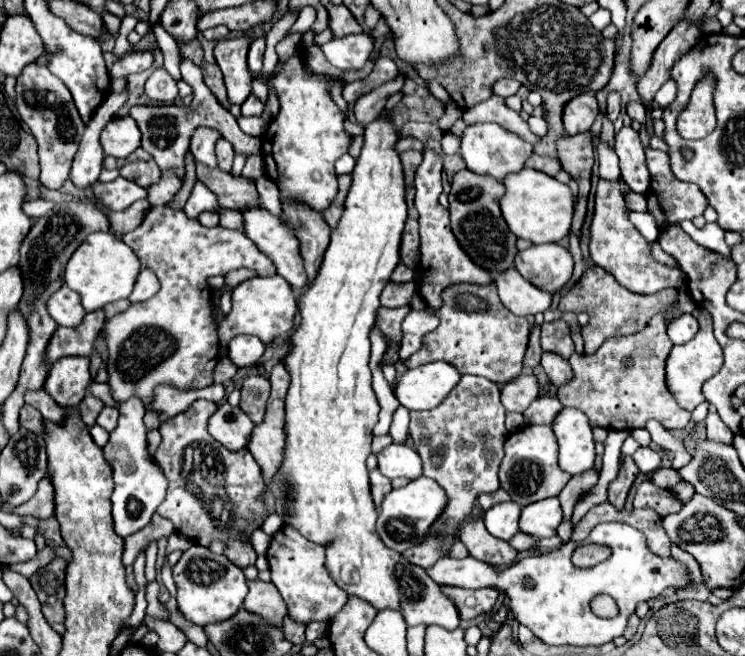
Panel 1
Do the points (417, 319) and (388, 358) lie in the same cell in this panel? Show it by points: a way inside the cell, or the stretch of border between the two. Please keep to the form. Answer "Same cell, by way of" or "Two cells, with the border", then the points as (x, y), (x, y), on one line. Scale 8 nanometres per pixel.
Two cells, with the border (400, 360), (399, 349), (401, 346), (402, 339), (401, 324), (405, 319), (405, 316), (409, 313), (410, 309)

